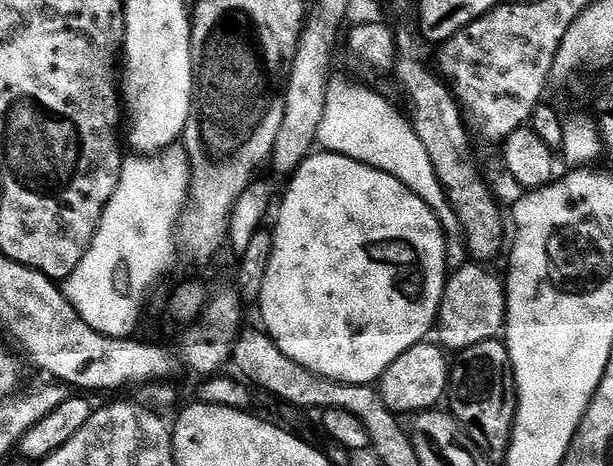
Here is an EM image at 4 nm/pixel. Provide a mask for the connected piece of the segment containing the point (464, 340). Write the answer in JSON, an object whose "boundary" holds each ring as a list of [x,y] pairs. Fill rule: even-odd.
{"boundary":[[[466,263],[448,274],[441,311],[435,322],[439,333],[441,329],[440,344],[446,350],[470,349],[475,347],[475,343],[502,336],[505,327],[505,287],[500,276],[497,278],[485,269],[488,268],[481,263]]]}

